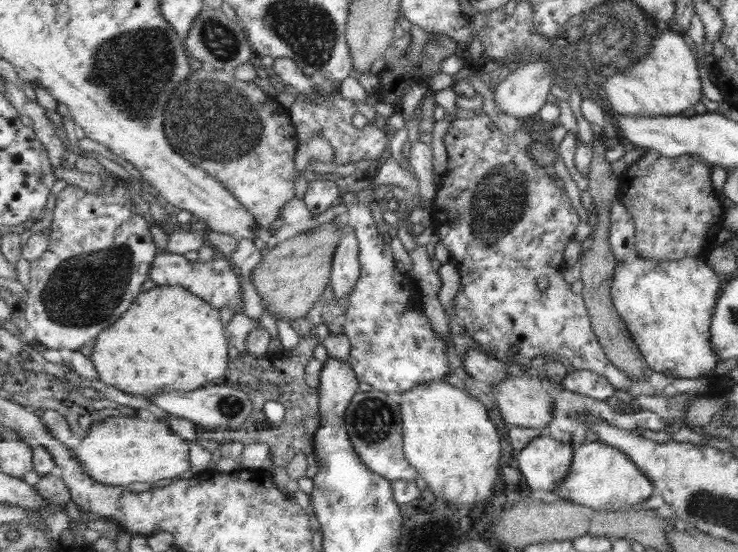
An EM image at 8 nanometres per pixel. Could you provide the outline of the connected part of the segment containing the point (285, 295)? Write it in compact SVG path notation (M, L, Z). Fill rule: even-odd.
M328 221L321 223L317 229L309 233L296 234L277 243L262 256L261 263L254 269L254 282L263 298L266 311L271 316L293 320L309 314L331 283L334 274L333 260L341 236L341 225Z

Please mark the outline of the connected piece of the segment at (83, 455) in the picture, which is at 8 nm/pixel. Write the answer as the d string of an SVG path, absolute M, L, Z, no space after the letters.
M132 412L95 422L71 451L89 475L101 483L115 486L147 482L153 487L181 478L191 468L189 444L171 430L169 422L141 420Z

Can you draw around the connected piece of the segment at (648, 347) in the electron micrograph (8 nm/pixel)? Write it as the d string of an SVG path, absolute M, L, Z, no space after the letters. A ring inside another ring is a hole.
M637 255L630 264L617 261L610 287L610 301L651 370L667 378L691 379L706 376L719 362L710 342L709 325L718 298L718 287L718 276L707 267L705 260L691 256L679 260L645 260Z

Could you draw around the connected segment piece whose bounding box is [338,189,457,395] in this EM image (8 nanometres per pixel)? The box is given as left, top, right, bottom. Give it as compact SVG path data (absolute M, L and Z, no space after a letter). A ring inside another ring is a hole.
M351 189L347 191L346 194L340 197L338 202L343 203L347 208L347 213L345 215L345 221L347 226L351 226L351 230L355 232L358 241L360 242L360 264L362 269L362 276L359 280L359 284L357 284L355 292L351 294L348 298L348 308L346 309L347 317L343 323L344 333L350 339L353 351L351 351L351 358L349 360L350 365L355 369L356 375L360 382L364 382L369 384L373 389L383 392L395 392L400 395L403 392L407 392L407 390L411 390L411 388L415 388L415 386L419 386L419 384L427 384L427 382L443 382L443 380L447 380L447 376L449 374L457 374L457 372L453 372L455 367L453 367L453 361L451 361L451 355L449 350L452 348L451 338L450 336L440 336L436 330L434 330L434 326L431 325L431 319L429 319L425 310L425 305L423 301L423 294L419 291L417 282L408 276L408 274L403 274L397 270L397 266L395 266L395 260L393 260L393 250L391 250L391 246L388 242L388 237L385 237L379 234L379 230L377 230L377 224L375 220L373 220L373 210L366 206L361 206L357 202L357 196L355 196L356 192L353 192Z

